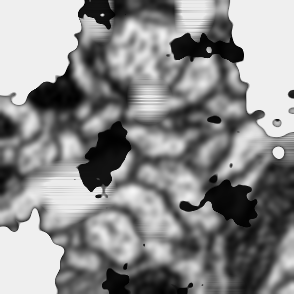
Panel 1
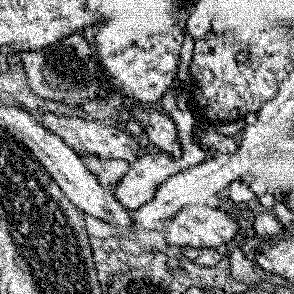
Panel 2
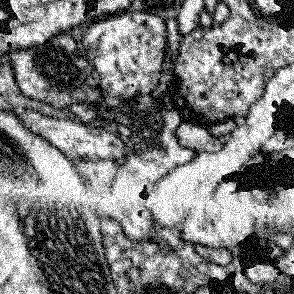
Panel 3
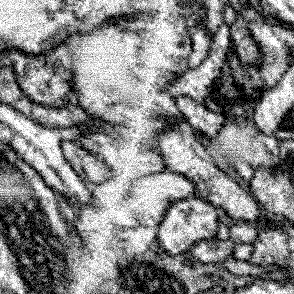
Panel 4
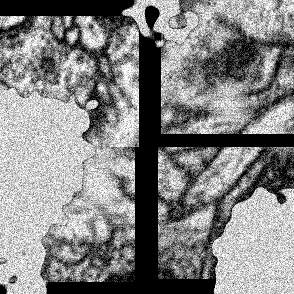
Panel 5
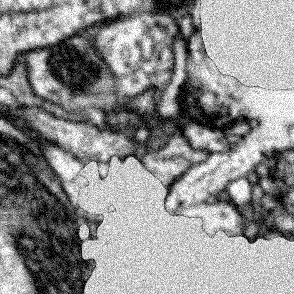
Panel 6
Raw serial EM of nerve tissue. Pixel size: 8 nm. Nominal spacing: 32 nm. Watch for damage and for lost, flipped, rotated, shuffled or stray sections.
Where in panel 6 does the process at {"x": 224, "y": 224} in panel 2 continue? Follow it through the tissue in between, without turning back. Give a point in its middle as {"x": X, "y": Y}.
{"x": 221, "y": 224}

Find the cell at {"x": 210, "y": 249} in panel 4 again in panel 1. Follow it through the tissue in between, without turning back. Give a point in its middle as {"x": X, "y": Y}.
{"x": 85, "y": 260}

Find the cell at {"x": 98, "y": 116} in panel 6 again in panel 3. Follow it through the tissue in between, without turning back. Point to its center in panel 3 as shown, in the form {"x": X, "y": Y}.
{"x": 86, "y": 113}

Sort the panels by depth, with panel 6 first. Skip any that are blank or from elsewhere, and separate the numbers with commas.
6, 3, 2, 5, 4, 1

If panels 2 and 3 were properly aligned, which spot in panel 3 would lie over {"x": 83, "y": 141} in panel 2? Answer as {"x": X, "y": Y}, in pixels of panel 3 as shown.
{"x": 70, "y": 141}

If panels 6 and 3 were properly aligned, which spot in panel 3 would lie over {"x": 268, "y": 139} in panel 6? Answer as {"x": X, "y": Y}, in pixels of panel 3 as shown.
{"x": 255, "y": 139}

